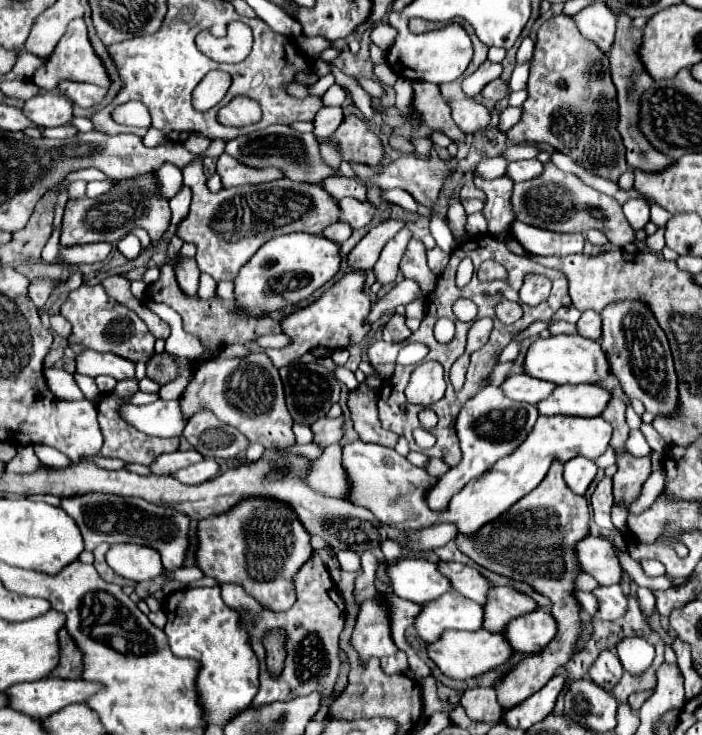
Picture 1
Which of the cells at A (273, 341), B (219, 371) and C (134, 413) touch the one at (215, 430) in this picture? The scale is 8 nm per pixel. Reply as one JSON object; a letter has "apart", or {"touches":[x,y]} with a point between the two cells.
{"A":"apart","B":{"touches":[222,421]},"C":{"touches":[184,427]}}

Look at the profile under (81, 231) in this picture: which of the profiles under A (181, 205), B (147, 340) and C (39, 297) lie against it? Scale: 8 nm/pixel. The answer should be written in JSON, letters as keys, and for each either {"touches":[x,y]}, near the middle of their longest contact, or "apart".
{"A":{"touches":[170,212]},"B":"apart","C":"apart"}

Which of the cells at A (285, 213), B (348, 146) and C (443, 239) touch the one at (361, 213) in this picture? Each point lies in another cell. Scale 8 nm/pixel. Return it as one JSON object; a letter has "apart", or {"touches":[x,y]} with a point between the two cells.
{"A":{"touches":[339,211]},"B":"apart","C":"apart"}

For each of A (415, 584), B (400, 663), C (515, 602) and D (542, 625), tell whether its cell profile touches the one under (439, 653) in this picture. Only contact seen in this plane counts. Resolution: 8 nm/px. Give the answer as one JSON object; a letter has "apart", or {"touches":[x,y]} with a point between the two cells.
{"A":"apart","B":"apart","C":{"touches":[491,631]},"D":{"touches":[509,641]}}

